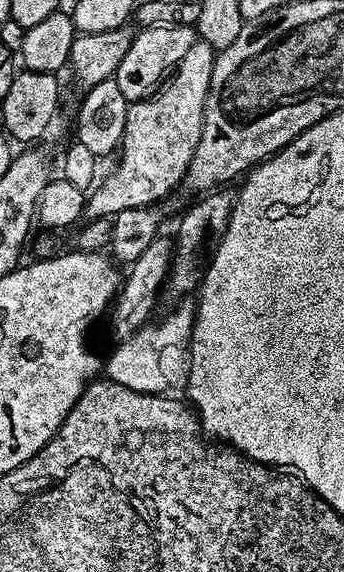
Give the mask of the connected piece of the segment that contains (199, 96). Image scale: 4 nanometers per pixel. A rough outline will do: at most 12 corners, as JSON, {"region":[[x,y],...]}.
{"region":[[206,42],[129,106],[93,220],[159,204],[188,172],[217,52]]}

